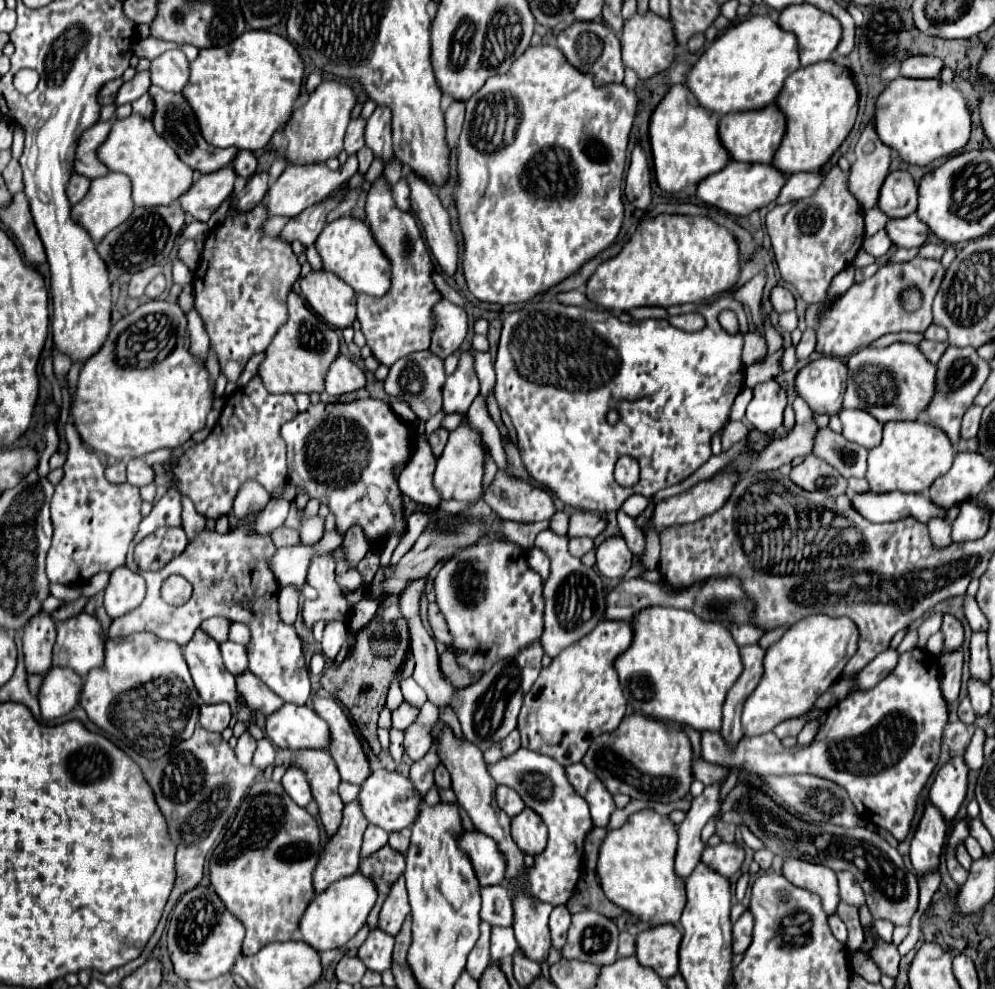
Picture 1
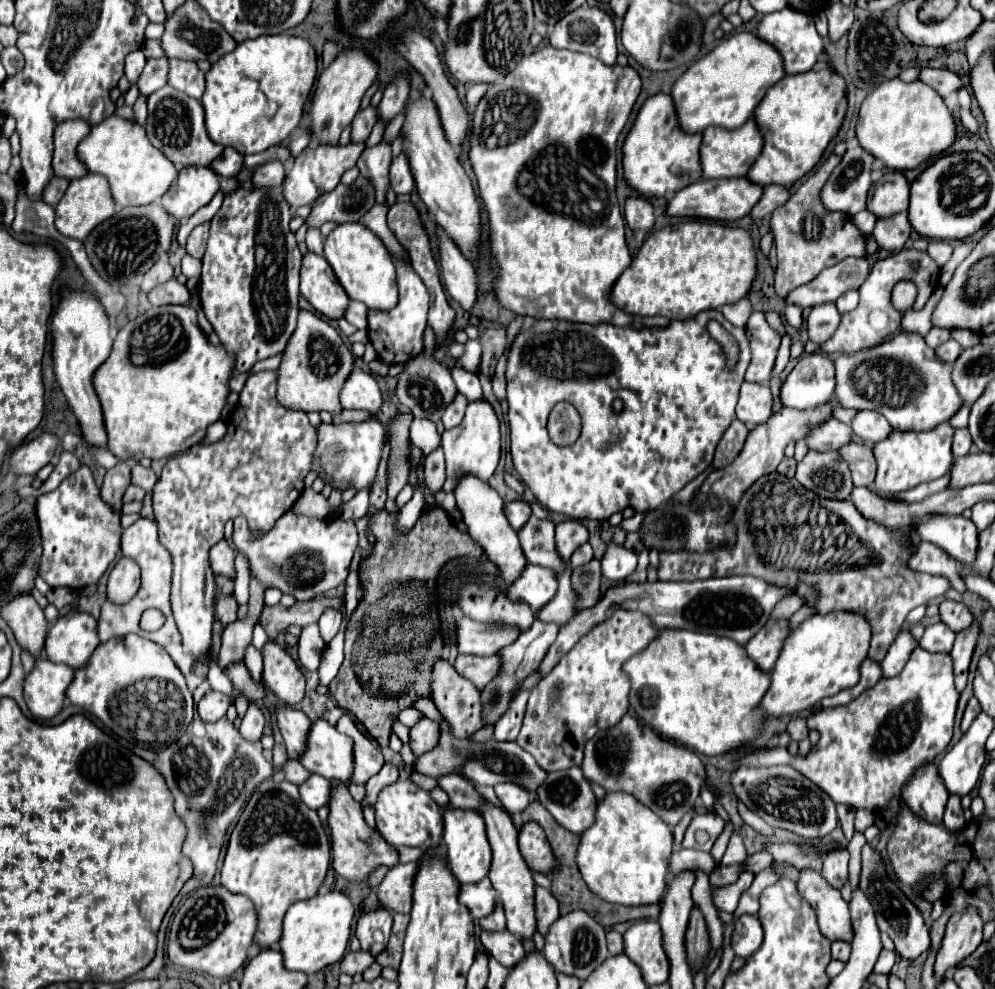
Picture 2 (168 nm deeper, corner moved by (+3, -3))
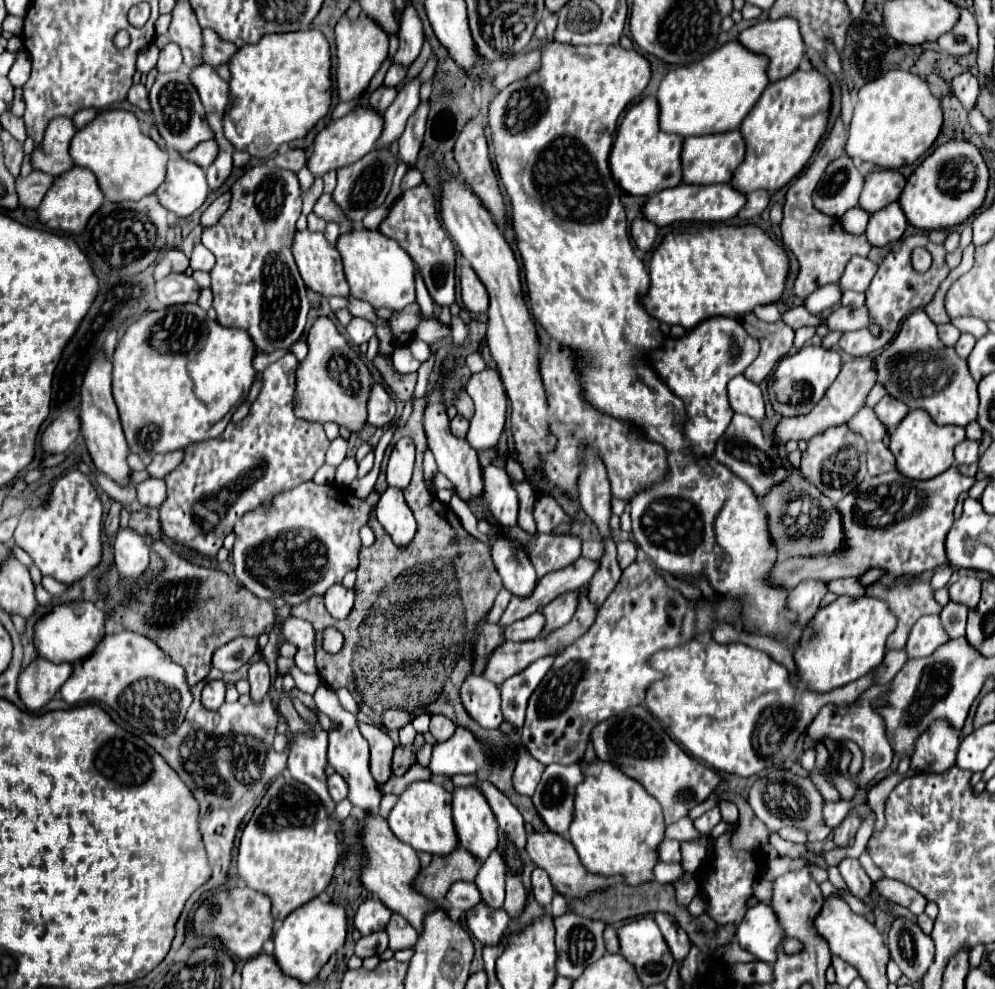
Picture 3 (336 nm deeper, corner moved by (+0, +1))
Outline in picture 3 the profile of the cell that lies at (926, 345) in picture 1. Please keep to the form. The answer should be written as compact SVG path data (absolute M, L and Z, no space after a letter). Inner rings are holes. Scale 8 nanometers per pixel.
M961 334L961 338L955 344L955 352L959 354L959 358L965 360L969 356L969 352L973 350L973 346L975 346L975 338L971 334Z

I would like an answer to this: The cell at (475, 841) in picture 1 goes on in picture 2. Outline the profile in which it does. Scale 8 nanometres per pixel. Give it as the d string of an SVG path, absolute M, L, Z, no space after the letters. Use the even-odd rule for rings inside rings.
M460 808L446 810L444 812L444 842L448 844L448 864L460 884L480 882L484 876L488 876L492 850L486 838L486 824L480 812L460 810Z

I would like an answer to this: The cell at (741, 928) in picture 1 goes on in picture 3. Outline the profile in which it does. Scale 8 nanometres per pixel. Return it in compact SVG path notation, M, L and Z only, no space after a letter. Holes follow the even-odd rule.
M757 904L747 910L743 922L737 926L735 940L757 960L773 964L777 958L777 946L783 944L785 952L801 950L799 940L785 940L783 930L767 904Z

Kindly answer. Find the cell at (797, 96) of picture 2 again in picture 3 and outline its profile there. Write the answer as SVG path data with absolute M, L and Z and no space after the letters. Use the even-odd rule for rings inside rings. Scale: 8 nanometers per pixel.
M795 70L791 76L771 82L741 124L741 134L747 142L747 154L743 164L735 170L731 186L741 194L761 188L775 192L797 178L827 132L829 112L831 84L825 74L817 70Z

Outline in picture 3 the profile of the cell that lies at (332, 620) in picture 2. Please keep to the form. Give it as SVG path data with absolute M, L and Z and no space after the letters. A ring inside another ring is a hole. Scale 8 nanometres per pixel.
M335 584L325 592L325 608L335 620L345 620L353 606L353 590L343 588L343 584Z

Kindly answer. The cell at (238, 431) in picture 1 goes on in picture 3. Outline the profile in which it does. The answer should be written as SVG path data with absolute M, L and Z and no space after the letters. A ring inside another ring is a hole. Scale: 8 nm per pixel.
M285 354L277 362L269 364L263 370L263 386L257 400L251 404L249 414L241 422L229 424L221 436L187 446L183 462L165 476L167 498L159 508L159 520L163 534L173 544L197 552L203 558L215 558L219 548L223 546L223 538L233 530L235 520L239 520L245 512L269 506L277 494L309 482L313 474L323 466L323 456L329 448L323 426L307 424L307 420L299 420L293 414L297 364L299 362L293 354Z

